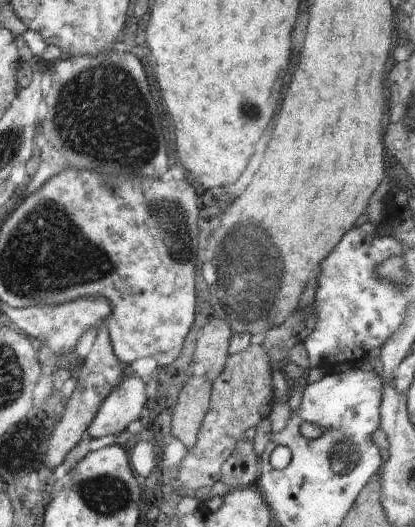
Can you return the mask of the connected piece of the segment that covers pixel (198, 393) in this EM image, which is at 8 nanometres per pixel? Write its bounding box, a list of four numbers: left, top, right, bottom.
[171,376,212,448]

